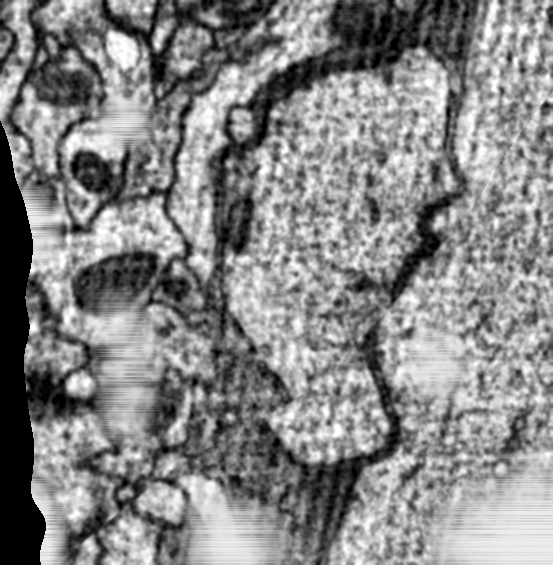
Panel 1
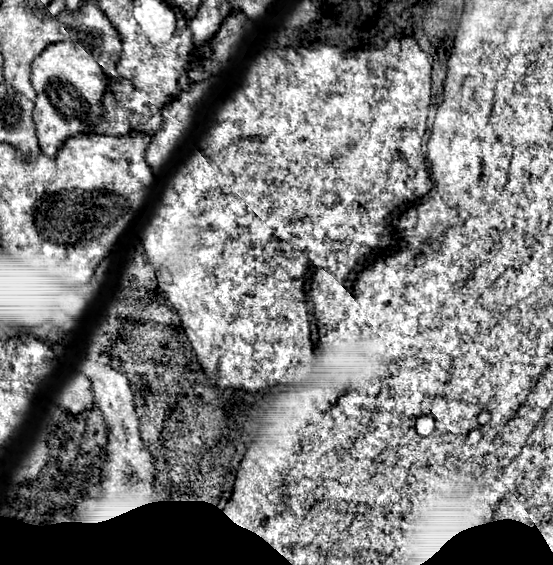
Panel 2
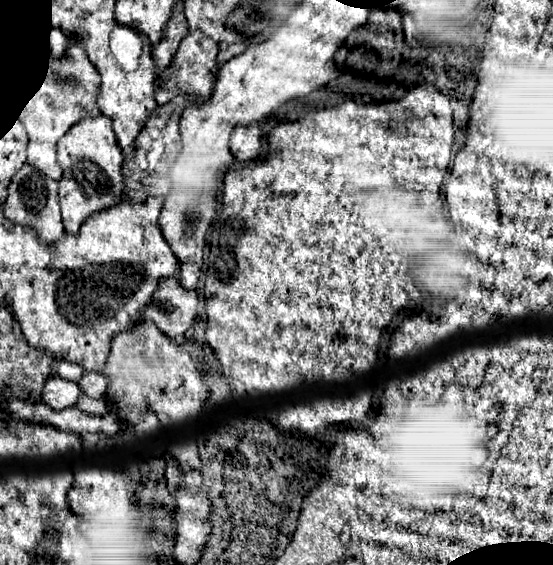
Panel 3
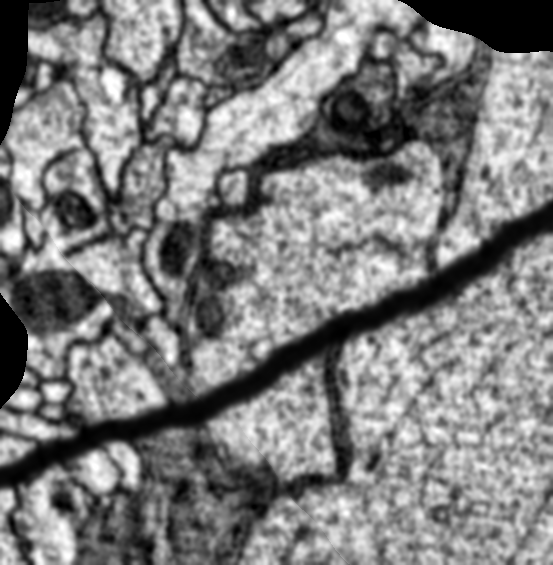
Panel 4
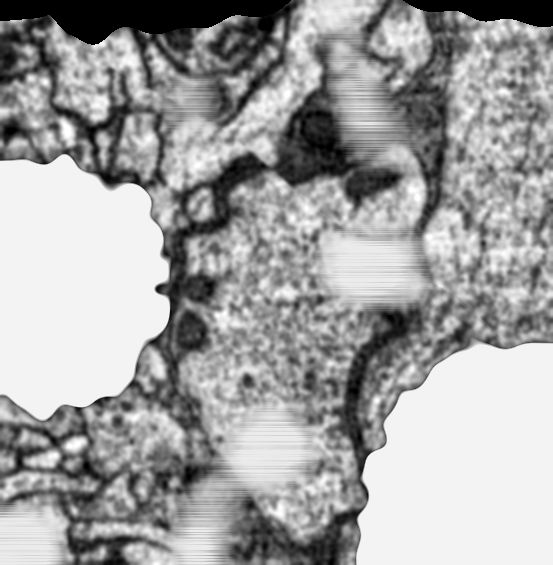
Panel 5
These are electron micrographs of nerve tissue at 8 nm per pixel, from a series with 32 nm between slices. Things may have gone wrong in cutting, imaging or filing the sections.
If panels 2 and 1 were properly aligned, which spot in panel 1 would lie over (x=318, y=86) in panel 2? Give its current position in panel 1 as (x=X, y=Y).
(x=343, y=109)

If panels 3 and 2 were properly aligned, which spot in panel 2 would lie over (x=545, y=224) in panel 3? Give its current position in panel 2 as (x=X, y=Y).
(x=529, y=181)

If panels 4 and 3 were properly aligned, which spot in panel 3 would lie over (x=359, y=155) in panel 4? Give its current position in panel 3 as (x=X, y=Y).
(x=372, y=105)

